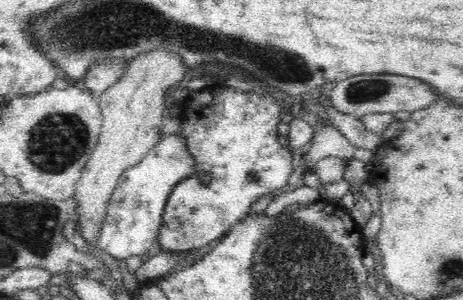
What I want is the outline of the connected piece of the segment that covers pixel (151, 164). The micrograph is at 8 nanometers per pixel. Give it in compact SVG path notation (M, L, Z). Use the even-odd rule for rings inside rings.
M178 133L163 136L137 165L126 169L119 178L102 219L98 247L117 259L145 255L158 240L171 190L193 170L194 161L184 137Z

